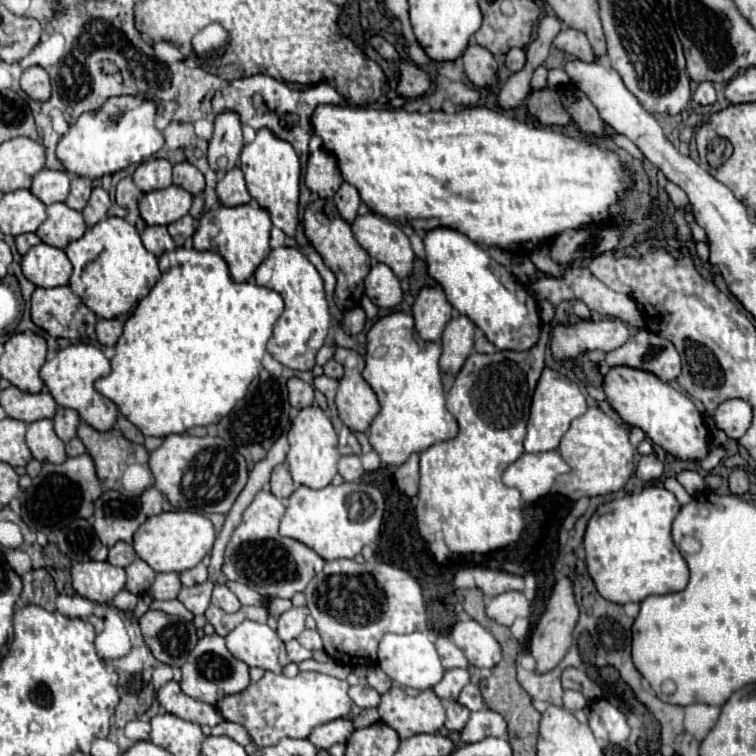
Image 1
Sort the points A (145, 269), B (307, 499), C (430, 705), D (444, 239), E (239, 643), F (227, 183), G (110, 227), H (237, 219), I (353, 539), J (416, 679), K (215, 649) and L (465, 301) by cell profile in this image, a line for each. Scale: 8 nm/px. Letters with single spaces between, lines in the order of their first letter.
A G
B I
C
D L
E
F
H
J
K

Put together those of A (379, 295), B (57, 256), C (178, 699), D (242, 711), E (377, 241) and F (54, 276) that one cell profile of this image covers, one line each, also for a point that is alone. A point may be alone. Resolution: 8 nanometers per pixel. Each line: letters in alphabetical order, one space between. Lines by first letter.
A
B F
C
D
E

